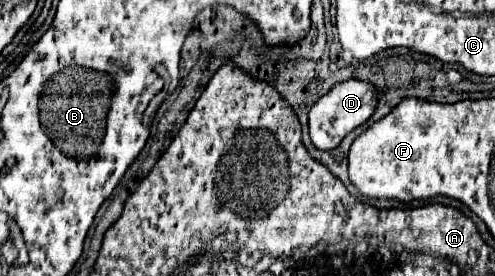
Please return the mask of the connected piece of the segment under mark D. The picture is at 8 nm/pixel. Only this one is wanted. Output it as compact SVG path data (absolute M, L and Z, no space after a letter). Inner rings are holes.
M346 80L336 84L316 104L312 104L308 112L312 144L320 150L336 148L346 134L350 134L354 128L364 124L376 112L376 106L378 106L378 90L374 84L362 80Z

